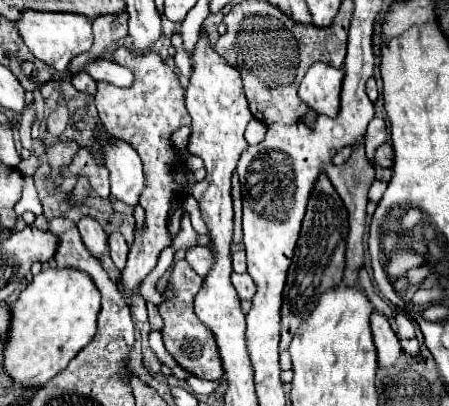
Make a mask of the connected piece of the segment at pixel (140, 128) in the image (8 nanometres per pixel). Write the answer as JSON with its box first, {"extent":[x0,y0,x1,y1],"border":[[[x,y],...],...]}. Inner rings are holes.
{"extent":[96,46,190,322],"border":[[[118,46],[112,52],[112,62],[128,68],[134,74],[134,82],[128,88],[118,88],[110,82],[98,82],[96,108],[106,130],[116,138],[124,138],[126,142],[130,142],[144,162],[146,186],[140,194],[140,206],[146,212],[144,228],[134,230],[134,242],[128,252],[126,268],[122,270],[122,282],[128,292],[128,308],[132,310],[136,322],[144,322],[148,320],[146,302],[138,294],[138,286],[156,266],[160,252],[172,244],[172,236],[168,232],[168,212],[172,202],[180,200],[180,182],[176,180],[178,156],[172,144],[172,134],[180,126],[188,126],[190,120],[184,108],[184,88],[178,76],[168,68],[168,64],[160,58],[158,52],[136,54],[126,46]],[[170,146],[174,148],[172,158],[168,158]]]}

